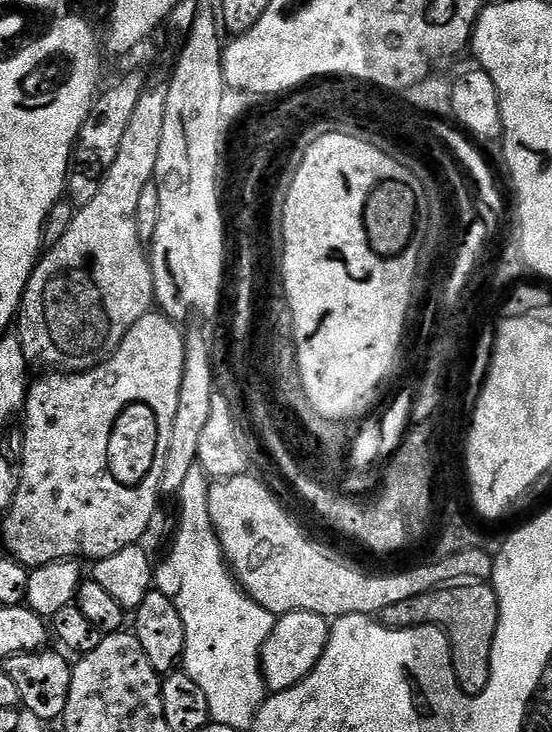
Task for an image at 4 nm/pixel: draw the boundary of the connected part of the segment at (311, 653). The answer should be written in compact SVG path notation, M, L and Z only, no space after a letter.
M287 612L279 617L270 638L266 638L264 649L260 651L260 671L264 674L267 691L285 692L301 684L322 658L328 645L329 631L329 621L317 612Z

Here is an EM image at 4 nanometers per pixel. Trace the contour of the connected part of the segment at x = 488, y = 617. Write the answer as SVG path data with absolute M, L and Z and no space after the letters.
M469 578L431 588L402 602L394 602L394 606L386 606L382 620L389 628L421 628L424 624L439 628L448 637L448 646L452 650L452 670L456 673L456 685L460 691L466 696L477 696L487 686L492 673L492 647L500 625L500 603L495 587L488 580Z

